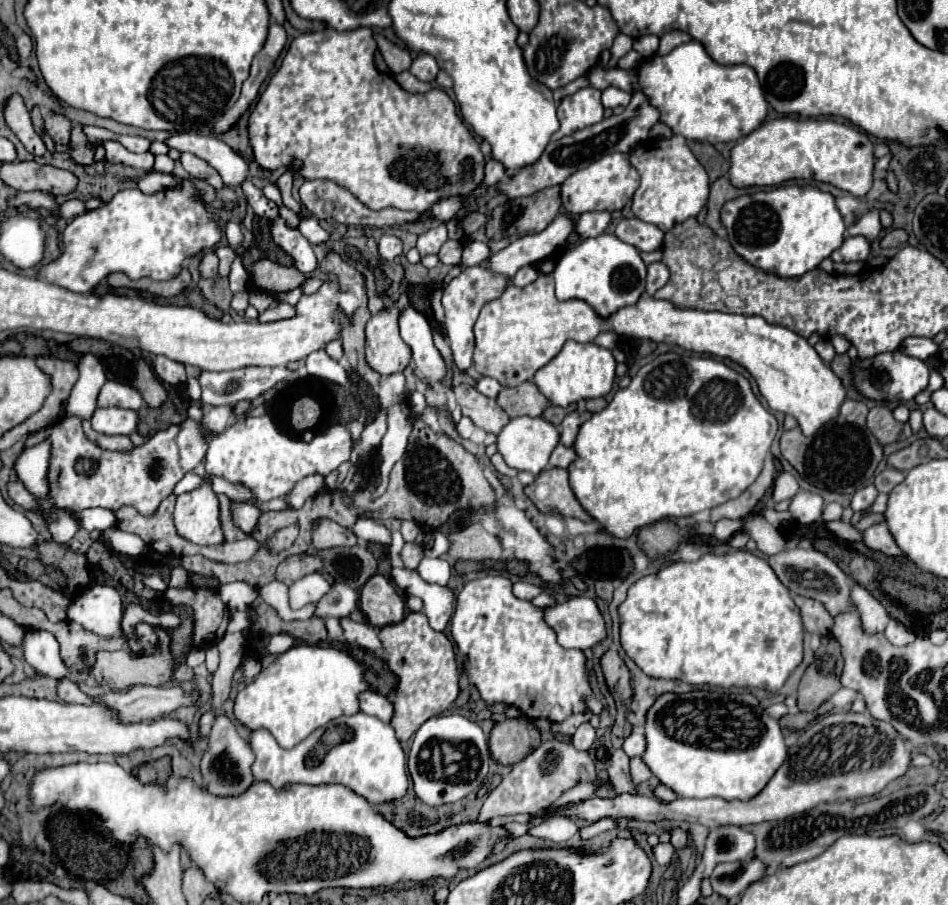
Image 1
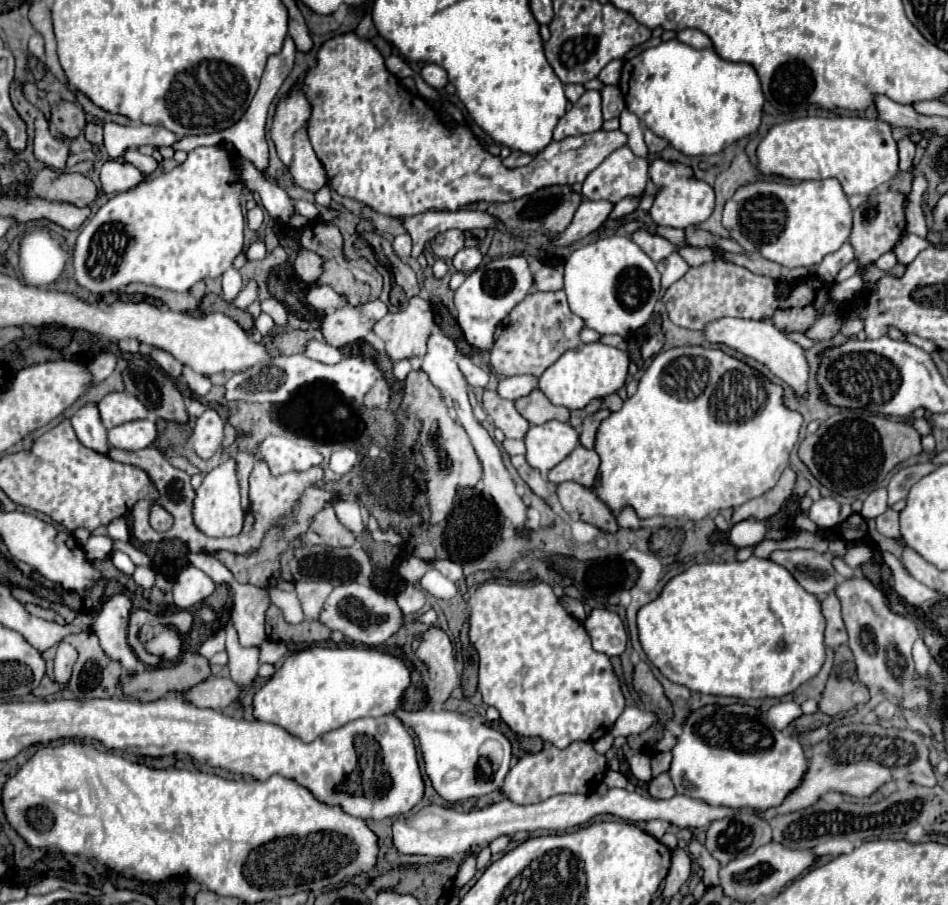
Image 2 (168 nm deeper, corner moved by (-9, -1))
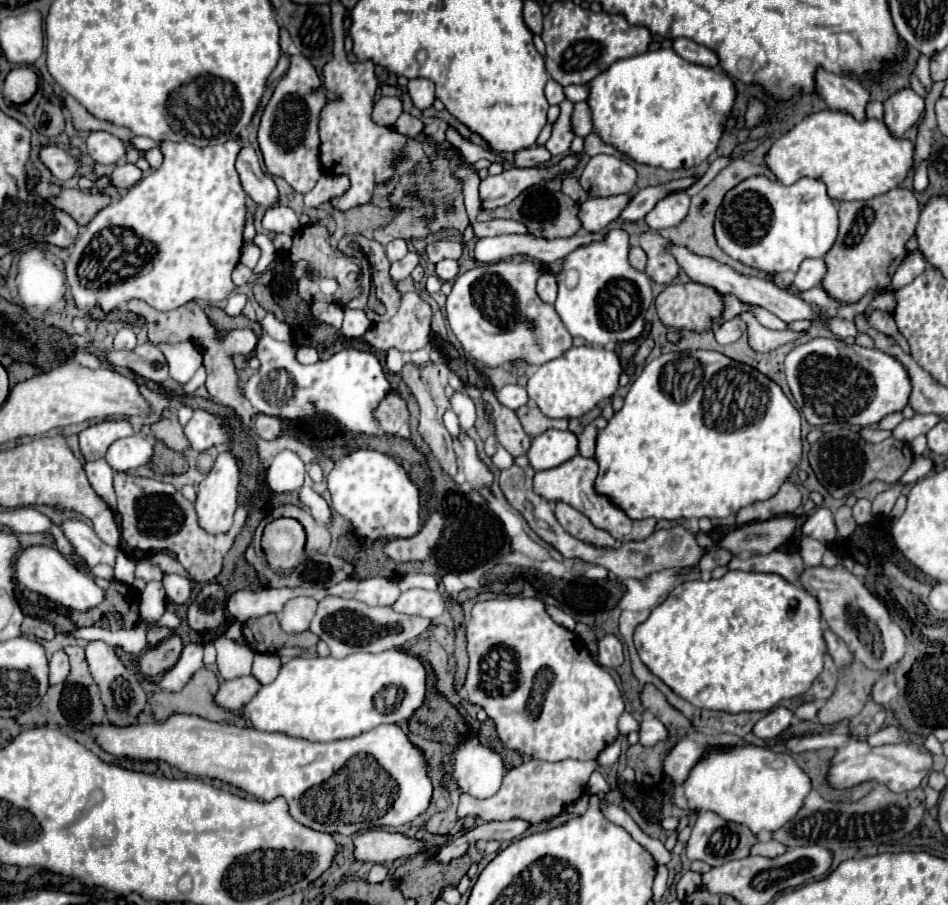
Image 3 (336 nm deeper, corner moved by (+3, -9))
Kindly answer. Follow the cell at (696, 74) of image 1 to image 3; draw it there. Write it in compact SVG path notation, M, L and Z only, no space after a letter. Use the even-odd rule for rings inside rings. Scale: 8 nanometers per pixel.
M657 49L621 59L599 73L589 83L587 103L593 111L595 133L599 133L605 143L611 143L639 163L673 171L701 165L717 149L723 135L723 121L733 111L735 95L733 81L721 69L687 63L673 49Z

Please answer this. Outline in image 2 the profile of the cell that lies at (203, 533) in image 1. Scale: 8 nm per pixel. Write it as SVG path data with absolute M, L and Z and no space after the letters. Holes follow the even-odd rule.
M227 459L203 477L203 483L197 489L197 497L195 497L195 505L193 505L193 519L195 519L195 525L209 537L233 537L233 535L241 533L243 515L245 513L241 509L237 461Z

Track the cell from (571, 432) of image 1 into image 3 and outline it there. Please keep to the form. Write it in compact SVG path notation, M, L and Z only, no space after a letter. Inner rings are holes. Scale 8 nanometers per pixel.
M597 417L593 423L589 423L583 433L577 437L579 439L579 455L583 457L593 457L595 455L595 437L599 433L599 429L605 427L605 419L603 417Z

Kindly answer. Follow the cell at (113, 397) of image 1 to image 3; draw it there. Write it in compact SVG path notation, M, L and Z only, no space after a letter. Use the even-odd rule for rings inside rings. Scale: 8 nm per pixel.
M105 419L101 423L95 423L79 433L81 453L89 459L101 459L105 457L107 447L121 437L129 437L133 433L133 427L127 419Z

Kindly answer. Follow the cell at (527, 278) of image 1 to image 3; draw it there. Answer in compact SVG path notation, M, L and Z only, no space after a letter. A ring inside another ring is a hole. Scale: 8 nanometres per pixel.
M541 273L537 279L537 295L541 297L541 301L553 305L557 299L557 283L555 283L555 275L551 273Z

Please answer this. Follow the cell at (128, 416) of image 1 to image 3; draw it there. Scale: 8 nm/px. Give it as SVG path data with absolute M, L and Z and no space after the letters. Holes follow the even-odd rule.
M139 433L131 437L117 439L111 443L107 449L105 461L115 469L115 471L131 471L143 463L147 463L153 455L153 441L149 437L143 437Z

